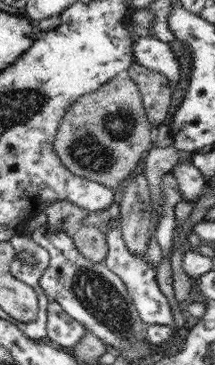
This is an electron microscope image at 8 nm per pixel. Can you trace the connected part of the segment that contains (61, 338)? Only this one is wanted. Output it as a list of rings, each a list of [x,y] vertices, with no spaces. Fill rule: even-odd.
[[[51,300],[47,305],[47,336],[46,341],[64,349],[76,346],[88,330],[78,321],[70,317],[61,305]]]

